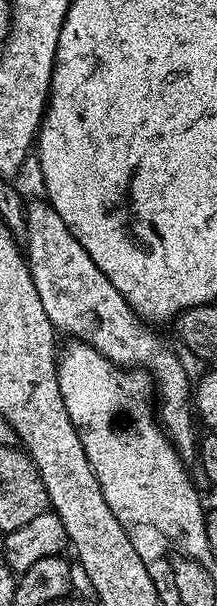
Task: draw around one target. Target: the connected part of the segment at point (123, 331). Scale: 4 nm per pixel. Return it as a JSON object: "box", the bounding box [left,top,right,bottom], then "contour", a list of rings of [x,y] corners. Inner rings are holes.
{"box":[24,199,196,460],"contour":[[[40,199],[33,200],[29,205],[26,211],[27,244],[24,245],[24,254],[44,311],[55,330],[96,348],[114,366],[145,371],[156,392],[156,415],[166,436],[183,460],[193,460],[196,455],[196,436],[195,416],[192,414],[192,379],[190,383],[185,365],[127,305],[124,296],[108,281],[107,275],[100,272],[87,250],[64,225],[60,215]]]}

